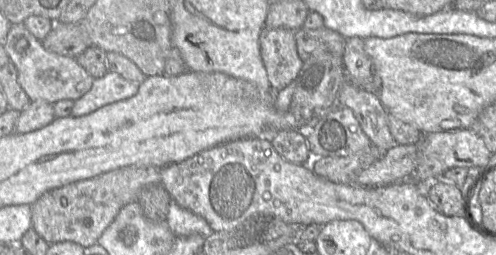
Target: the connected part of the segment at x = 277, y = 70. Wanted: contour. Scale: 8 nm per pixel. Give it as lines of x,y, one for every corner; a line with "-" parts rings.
264,27
260,52
273,91
280,91
298,77
303,61
298,55
295,31

